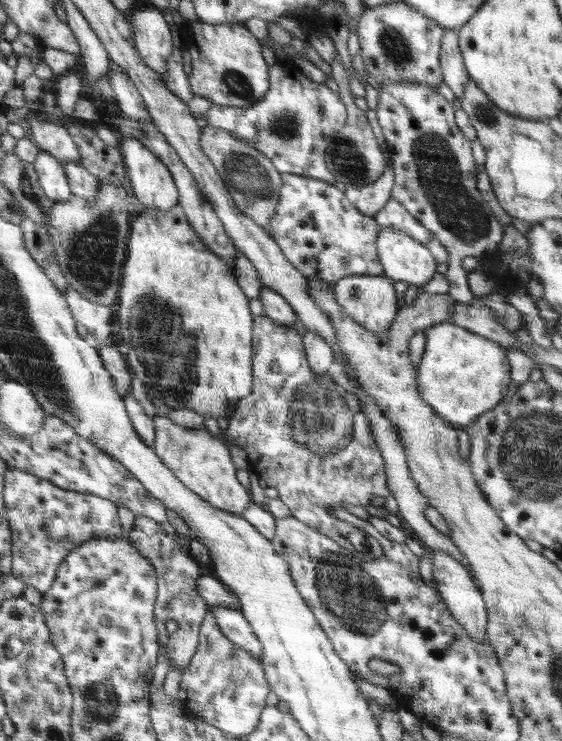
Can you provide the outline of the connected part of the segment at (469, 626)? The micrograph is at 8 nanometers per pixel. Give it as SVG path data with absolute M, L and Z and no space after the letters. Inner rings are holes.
M440 549L432 551L432 570L437 590L440 592L440 597L444 599L452 617L466 629L466 633L473 640L488 642L486 632L487 610L482 593L472 578L472 573L460 561Z

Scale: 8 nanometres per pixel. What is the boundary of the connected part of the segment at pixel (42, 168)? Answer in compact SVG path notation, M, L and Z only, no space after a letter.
M40 150L33 163L40 187L53 202L63 202L72 196L70 183L64 175L60 160Z

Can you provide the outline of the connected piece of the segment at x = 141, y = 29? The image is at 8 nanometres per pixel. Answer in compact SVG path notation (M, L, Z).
M152 4L142 5L128 15L128 21L133 28L136 50L144 63L164 78L166 59L174 47L164 11Z

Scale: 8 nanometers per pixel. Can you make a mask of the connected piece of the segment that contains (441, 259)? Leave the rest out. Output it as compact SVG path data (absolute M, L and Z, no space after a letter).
M388 200L380 213L376 213L373 217L381 228L390 227L395 231L404 232L420 242L432 253L439 266L445 267L445 263L448 262L448 251L446 251L444 245L435 238L435 234L416 221L416 218L408 213L399 201Z

